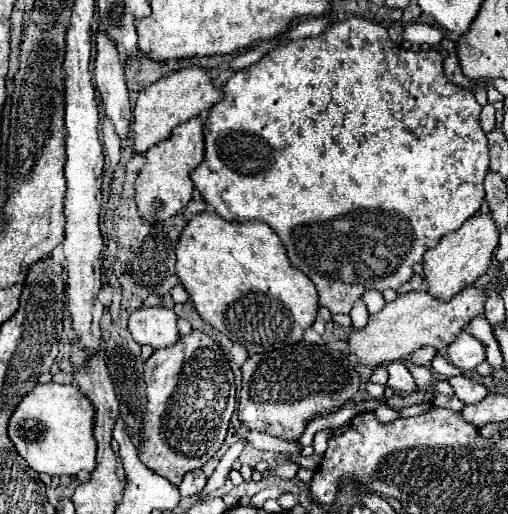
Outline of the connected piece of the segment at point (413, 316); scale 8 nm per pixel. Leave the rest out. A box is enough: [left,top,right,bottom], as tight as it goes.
[348,286,486,368]

